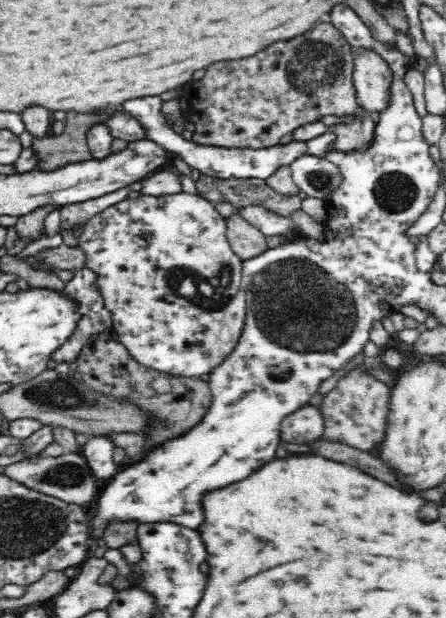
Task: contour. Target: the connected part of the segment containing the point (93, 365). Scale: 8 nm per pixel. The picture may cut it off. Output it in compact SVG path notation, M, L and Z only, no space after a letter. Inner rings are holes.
M110 329L105 333L100 333L94 342L85 344L76 367L81 378L93 392L128 402L136 406L146 418L145 427L147 428L143 428L143 432L139 433L144 440L141 456L139 460L127 460L124 463L130 465L140 461L153 448L159 448L165 442L181 438L195 429L211 406L212 392L208 382L199 377L171 376L139 365L137 361L133 361L116 336L115 332Z

